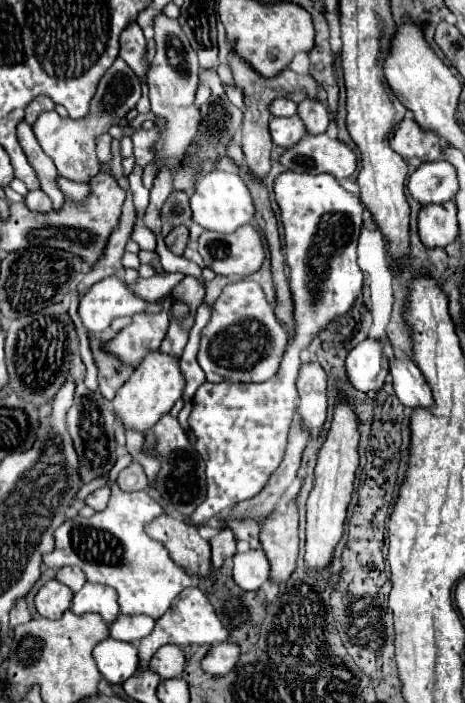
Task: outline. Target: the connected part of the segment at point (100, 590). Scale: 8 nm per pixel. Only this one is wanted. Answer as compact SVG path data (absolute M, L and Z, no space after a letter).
M87 582L79 592L75 592L71 610L75 614L97 612L103 618L103 622L111 624L117 618L117 614L119 614L117 592L111 586Z

